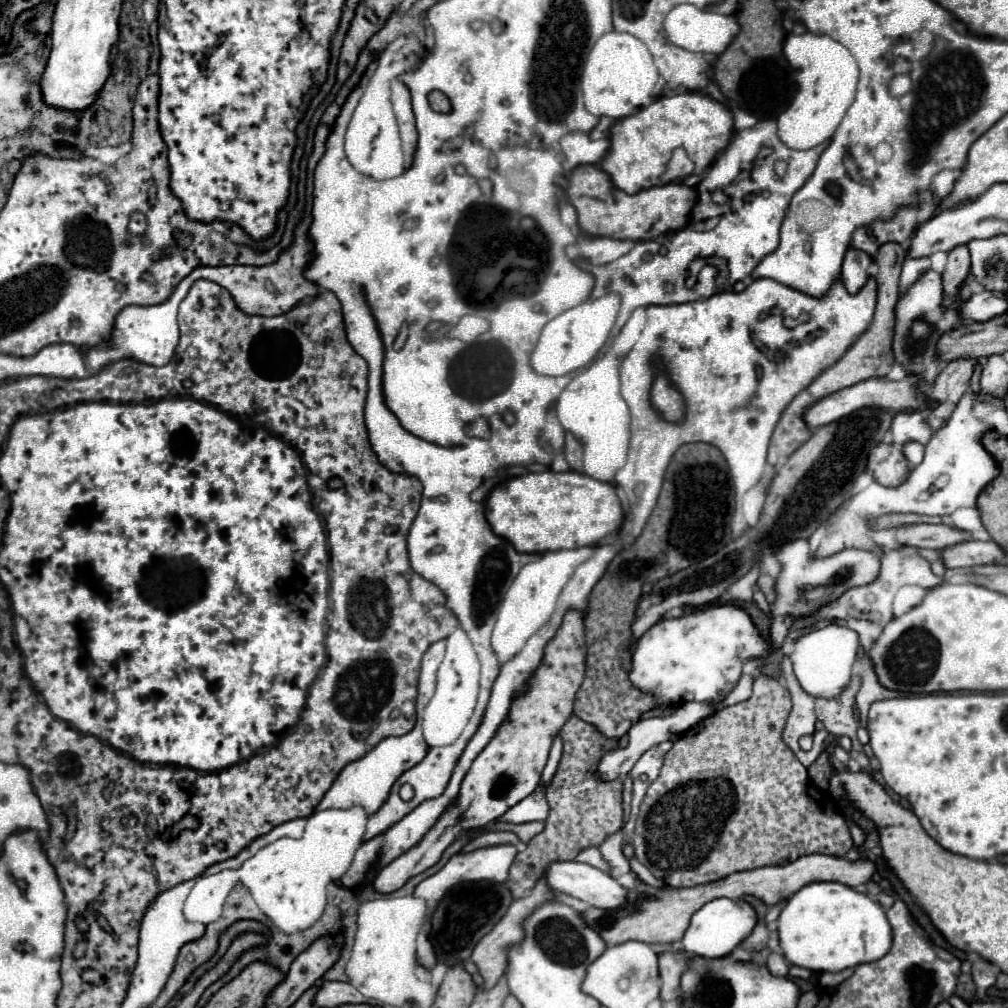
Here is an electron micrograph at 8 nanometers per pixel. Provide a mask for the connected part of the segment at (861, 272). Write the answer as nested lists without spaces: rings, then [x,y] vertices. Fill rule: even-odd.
[[[849,248],[845,252],[841,280],[851,294],[859,292],[863,288],[863,284],[867,282],[867,266],[869,264],[871,264],[871,256],[867,252],[861,252],[857,248]]]

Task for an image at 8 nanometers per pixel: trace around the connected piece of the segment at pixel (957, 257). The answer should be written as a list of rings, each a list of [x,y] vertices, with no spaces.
[[[965,244],[953,248],[949,252],[949,262],[943,272],[943,286],[945,286],[945,304],[951,304],[959,286],[963,284],[965,276],[969,274],[971,268],[971,254]]]

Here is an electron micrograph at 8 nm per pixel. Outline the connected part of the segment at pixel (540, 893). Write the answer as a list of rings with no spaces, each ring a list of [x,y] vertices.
[[[541,878],[539,882],[537,882],[537,886],[535,886],[535,890],[533,890],[533,894],[529,896],[529,898],[521,898],[521,900],[515,900],[511,906],[509,906],[509,910],[507,910],[507,914],[497,922],[497,926],[487,934],[487,936],[483,936],[481,940],[479,940],[479,944],[475,946],[475,950],[473,950],[473,956],[471,956],[471,960],[475,962],[475,966],[477,966],[477,970],[479,970],[479,974],[481,974],[481,978],[483,978],[483,990],[489,990],[489,988],[493,988],[495,984],[497,984],[497,980],[503,976],[503,972],[505,972],[505,966],[507,966],[507,950],[509,950],[509,946],[513,946],[513,944],[517,944],[519,940],[523,940],[523,930],[521,930],[521,922],[539,906],[539,904],[543,904],[545,900],[547,900],[547,892],[549,892],[549,886],[545,884],[545,880]]]

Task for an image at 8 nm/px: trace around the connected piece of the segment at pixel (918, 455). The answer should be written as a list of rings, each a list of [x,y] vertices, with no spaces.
[[[907,442],[907,444],[903,446],[903,454],[905,454],[905,458],[907,458],[913,466],[921,464],[923,452],[925,452],[925,446],[919,444],[919,442]]]

